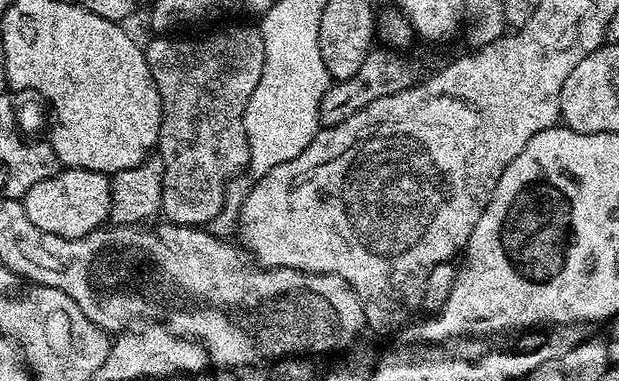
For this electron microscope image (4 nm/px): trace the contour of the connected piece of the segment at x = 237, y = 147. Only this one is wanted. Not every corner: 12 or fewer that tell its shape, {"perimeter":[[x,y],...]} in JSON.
{"perimeter":[[255,24],[153,36],[160,208],[204,227],[250,159]]}

